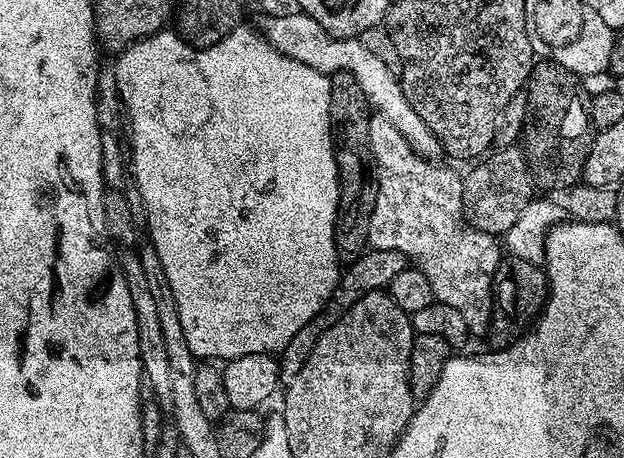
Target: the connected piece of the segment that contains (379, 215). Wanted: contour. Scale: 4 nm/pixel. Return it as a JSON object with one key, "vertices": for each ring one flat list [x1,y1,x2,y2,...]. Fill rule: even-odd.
{"vertices":[[379,113,373,114,370,121,370,149,376,165,376,200,374,213,370,217,368,247,397,250,406,255,414,261,426,281,430,281,433,300,442,305,454,305,454,309,462,313,473,336,483,331,485,334,492,321,492,278,502,258,502,247,497,236,466,225,462,218,464,180,461,172,451,171,436,163,440,161,420,155,412,148,410,141,406,141,406,137]]}

